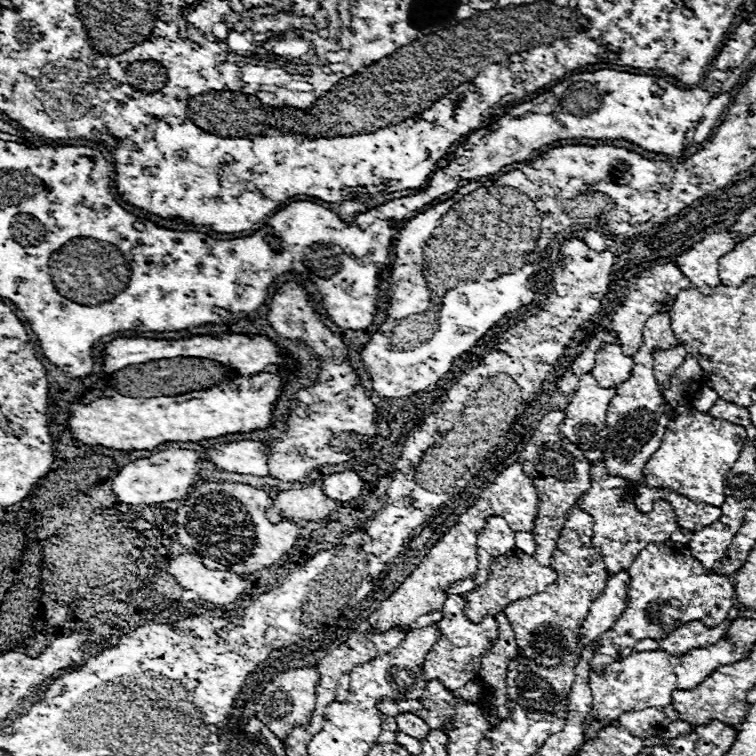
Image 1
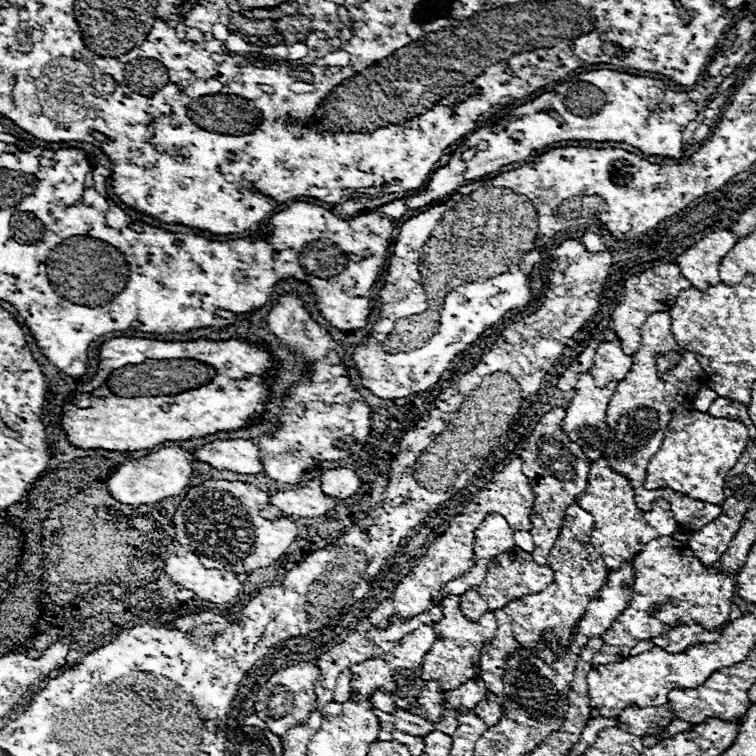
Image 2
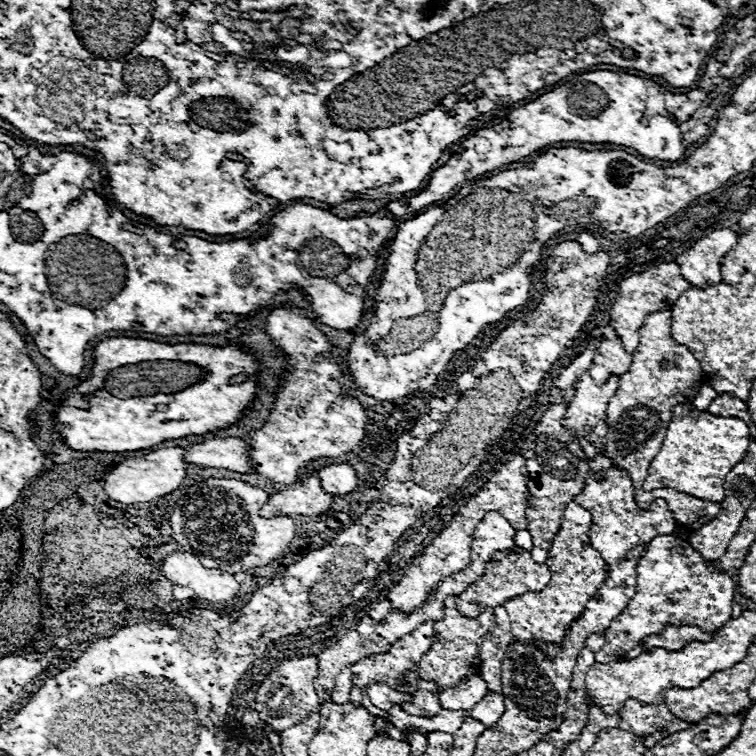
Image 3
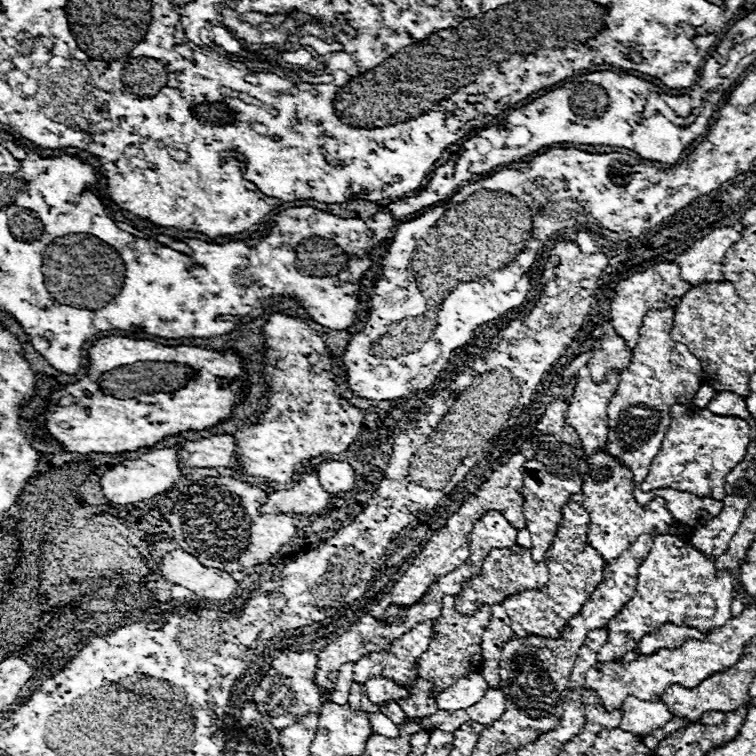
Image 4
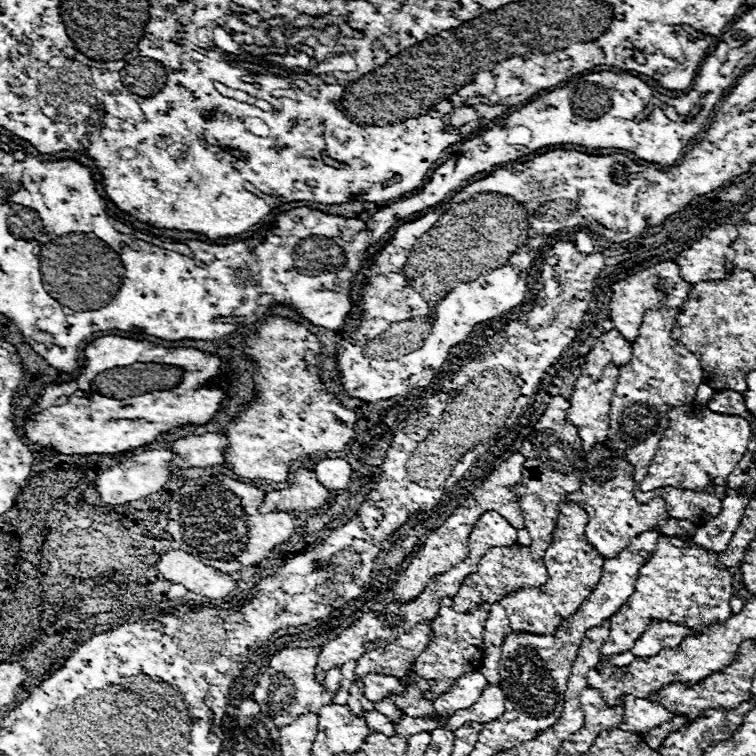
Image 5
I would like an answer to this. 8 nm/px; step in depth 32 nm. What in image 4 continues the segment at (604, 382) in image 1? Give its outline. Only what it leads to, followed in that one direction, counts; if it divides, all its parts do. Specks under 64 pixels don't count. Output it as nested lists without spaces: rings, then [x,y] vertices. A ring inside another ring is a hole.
[[[616,332],[612,336],[602,336],[592,348],[592,358],[588,362],[588,372],[594,382],[602,382],[608,368],[622,372],[632,360],[632,350],[628,350],[624,338]]]

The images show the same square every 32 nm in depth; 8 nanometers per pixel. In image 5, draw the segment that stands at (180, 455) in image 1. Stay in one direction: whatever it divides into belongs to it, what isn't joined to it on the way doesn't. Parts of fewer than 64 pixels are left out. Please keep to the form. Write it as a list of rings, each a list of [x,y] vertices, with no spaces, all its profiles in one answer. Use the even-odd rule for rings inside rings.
[[[164,448],[146,450],[140,454],[134,454],[132,458],[122,458],[116,466],[112,466],[96,476],[96,482],[94,482],[96,490],[106,504],[126,504],[126,502],[150,496],[152,492],[162,490],[170,482],[170,478],[172,478],[172,472],[170,472],[172,466],[168,464],[170,460],[172,460],[172,450],[164,450]]]

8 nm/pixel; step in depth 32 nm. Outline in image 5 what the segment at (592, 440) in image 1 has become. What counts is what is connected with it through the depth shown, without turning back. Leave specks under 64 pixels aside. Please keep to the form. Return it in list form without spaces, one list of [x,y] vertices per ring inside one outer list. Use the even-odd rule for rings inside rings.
[[[614,365],[604,368],[604,374],[598,382],[585,382],[585,376],[580,375],[574,385],[574,392],[570,396],[570,408],[568,408],[568,422],[572,422],[578,428],[578,434],[582,438],[582,446],[586,452],[592,450],[596,442],[606,442],[608,430],[610,430],[610,404],[614,394],[615,384],[618,377],[618,368]]]

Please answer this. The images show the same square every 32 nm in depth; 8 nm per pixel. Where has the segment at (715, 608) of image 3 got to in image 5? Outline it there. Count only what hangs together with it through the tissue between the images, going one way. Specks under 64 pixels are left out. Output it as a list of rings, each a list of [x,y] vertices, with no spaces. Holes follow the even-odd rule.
[[[680,538],[658,540],[652,558],[644,564],[644,568],[640,568],[636,592],[610,618],[610,634],[602,648],[602,658],[608,660],[612,654],[630,650],[652,618],[670,620],[694,630],[700,630],[704,624],[710,624],[714,620],[720,622],[728,620],[730,618],[728,602],[734,596],[732,576],[726,568],[718,568],[716,564],[718,564],[716,554],[696,546],[692,540]]]

